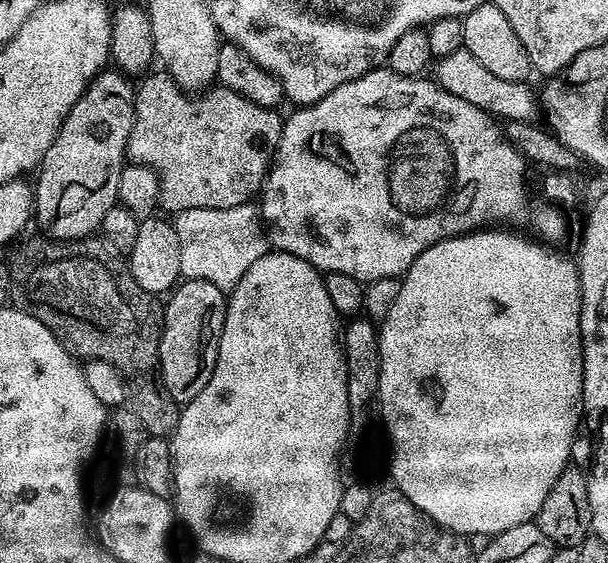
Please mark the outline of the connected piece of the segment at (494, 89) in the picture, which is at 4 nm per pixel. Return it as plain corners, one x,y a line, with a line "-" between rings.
465,47
439,59
435,68
434,76
440,88
458,99
466,100
468,104
480,108
495,119
502,118
501,120
506,122
529,122
535,117
533,115
534,102
536,106
535,91
533,94
526,82
500,80
500,76
488,72
488,68
484,68
484,64
480,64
480,60
476,60
476,56
472,56
472,52
468,52

